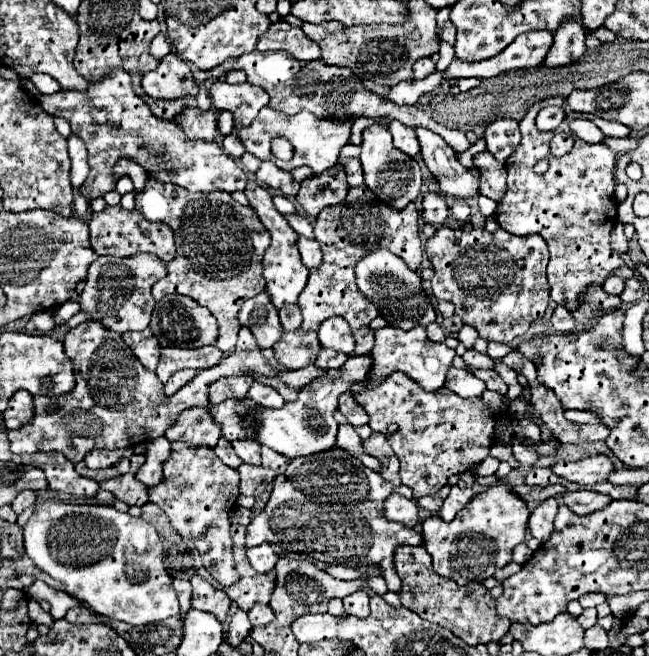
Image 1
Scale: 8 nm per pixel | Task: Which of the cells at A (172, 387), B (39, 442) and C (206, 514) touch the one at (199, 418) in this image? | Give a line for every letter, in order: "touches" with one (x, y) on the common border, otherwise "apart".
A: apart
B: touches (181, 412)
C: touches (191, 444)

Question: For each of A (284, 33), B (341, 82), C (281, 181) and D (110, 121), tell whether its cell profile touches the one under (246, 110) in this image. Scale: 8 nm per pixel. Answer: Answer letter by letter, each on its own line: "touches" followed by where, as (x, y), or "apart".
A: apart
B: touches (262, 88)
C: apart
D: apart

